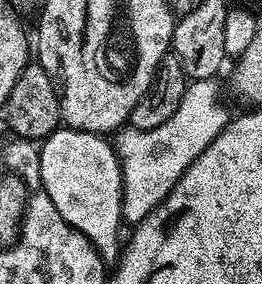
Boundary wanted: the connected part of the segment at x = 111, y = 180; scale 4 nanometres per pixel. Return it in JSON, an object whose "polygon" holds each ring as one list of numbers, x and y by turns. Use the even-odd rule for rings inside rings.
{"polygon":[[62,126,53,131,40,144,41,187,51,197,51,205,59,209,59,217,70,223,79,233,83,233,95,245,95,249,106,264,116,264,119,258,117,234,123,228,121,214,121,162,117,158,114,144,106,136,90,131,77,131,73,127]]}

